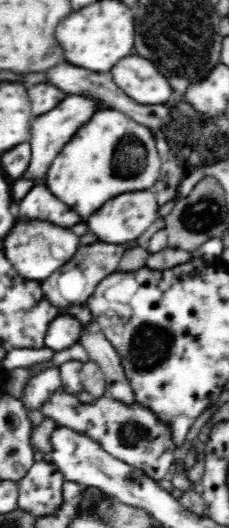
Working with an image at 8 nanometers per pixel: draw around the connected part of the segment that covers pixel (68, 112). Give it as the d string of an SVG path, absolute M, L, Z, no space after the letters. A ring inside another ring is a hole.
M68 94L68 97L64 97L62 103L56 109L52 109L50 113L44 113L42 117L36 117L34 125L32 125L32 137L30 137L31 159L26 165L26 173L17 180L42 179L65 144L72 139L74 133L80 129L82 124L87 123L87 120L92 118L92 115L100 107L103 107L102 103L94 98Z

